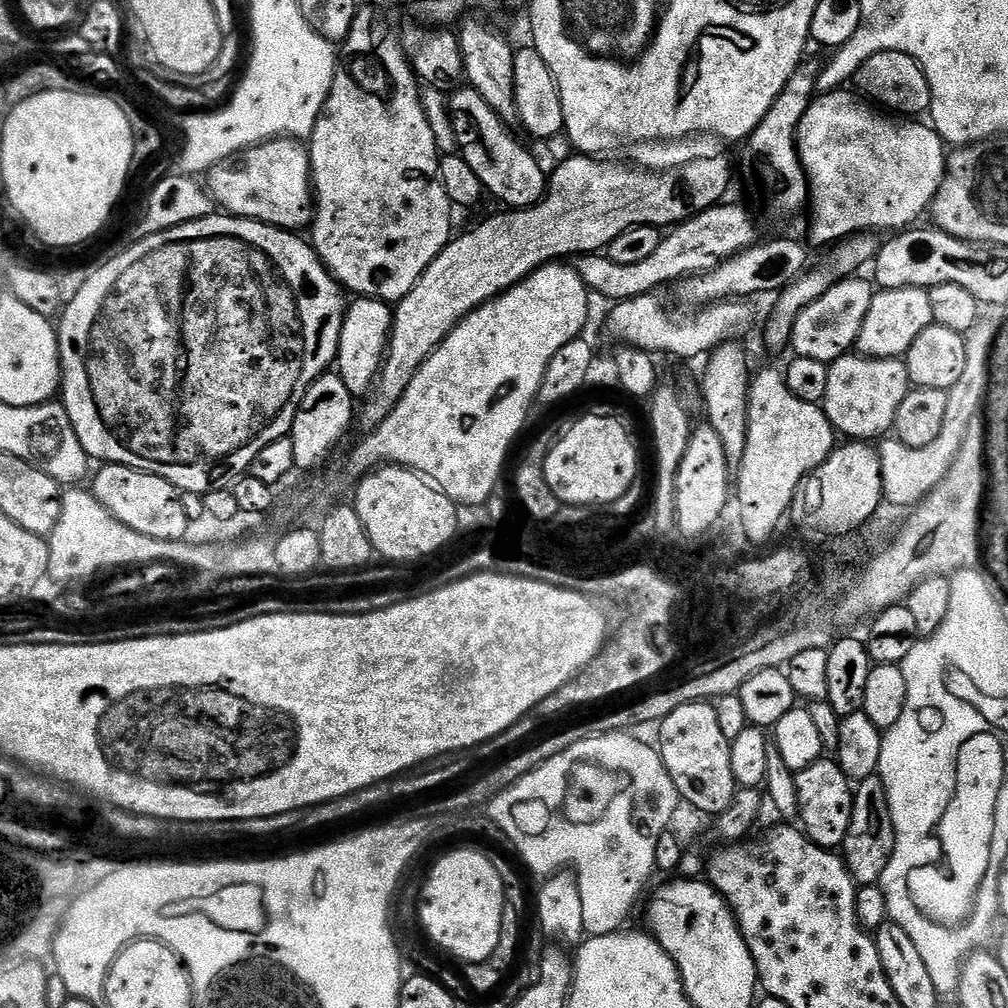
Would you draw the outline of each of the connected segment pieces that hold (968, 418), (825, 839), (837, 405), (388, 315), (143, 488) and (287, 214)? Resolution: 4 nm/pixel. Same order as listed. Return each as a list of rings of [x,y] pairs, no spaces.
[[[961,382],[949,388],[946,402],[946,422],[942,422],[942,430],[934,442],[927,446],[911,448],[895,438],[884,438],[879,441],[878,451],[882,462],[883,499],[889,504],[908,504],[915,506],[932,492],[946,478],[954,458],[962,446],[962,438],[966,438],[966,426],[981,415],[985,389],[976,384]]]
[[[821,758],[796,773],[796,785],[800,807],[799,823],[802,825],[804,835],[813,844],[829,850],[839,849],[850,830],[853,781],[848,779],[848,775],[841,770],[835,759]]]
[[[849,354],[833,360],[828,365],[828,373],[830,378],[826,381],[826,398],[822,407],[826,418],[841,437],[852,442],[876,442],[895,429],[898,406],[902,406],[902,398],[906,398],[910,387],[908,367],[904,365],[903,359]]]
[[[356,298],[353,301],[353,304],[351,301],[347,305],[344,313],[340,348],[336,351],[334,364],[342,382],[346,382],[346,390],[350,390],[353,397],[360,398],[371,389],[379,373],[380,365],[384,363],[388,339],[392,337],[394,312],[383,300]]]
[[[105,463],[104,468],[96,476],[94,495],[118,518],[138,534],[146,534],[148,538],[163,540],[182,540],[189,534],[190,517],[184,509],[181,493],[166,478],[131,468],[129,464]]]
[[[299,139],[268,140],[231,160],[215,164],[207,173],[206,187],[225,213],[245,220],[260,220],[285,230],[304,230],[311,225],[314,215],[312,159]]]

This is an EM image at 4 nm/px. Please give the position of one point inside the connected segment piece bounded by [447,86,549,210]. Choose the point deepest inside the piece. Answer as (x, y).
(506, 170)

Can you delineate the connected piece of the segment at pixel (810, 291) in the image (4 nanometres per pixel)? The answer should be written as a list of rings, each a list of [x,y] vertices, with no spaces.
[[[857,234],[847,237],[835,245],[831,249],[832,252],[825,258],[824,264],[809,267],[808,271],[796,279],[790,286],[777,293],[775,304],[770,312],[770,316],[764,326],[764,340],[768,347],[778,350],[782,347],[786,348],[791,343],[793,334],[793,326],[796,324],[800,312],[806,306],[814,303],[818,298],[822,298],[822,294],[826,294],[826,290],[830,290],[839,282],[857,275],[859,268],[864,268],[873,263],[876,259],[878,251],[878,240],[872,234]]]

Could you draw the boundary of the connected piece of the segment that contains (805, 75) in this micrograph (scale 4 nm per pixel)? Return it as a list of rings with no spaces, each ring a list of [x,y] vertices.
[[[801,63],[796,73],[786,82],[782,94],[774,98],[774,106],[766,110],[766,118],[758,122],[746,141],[748,152],[752,155],[752,164],[756,167],[756,180],[764,187],[764,200],[768,203],[768,212],[772,216],[796,216],[805,211],[810,200],[808,176],[800,161],[796,149],[796,131],[817,95],[816,80],[820,77],[821,65]]]

